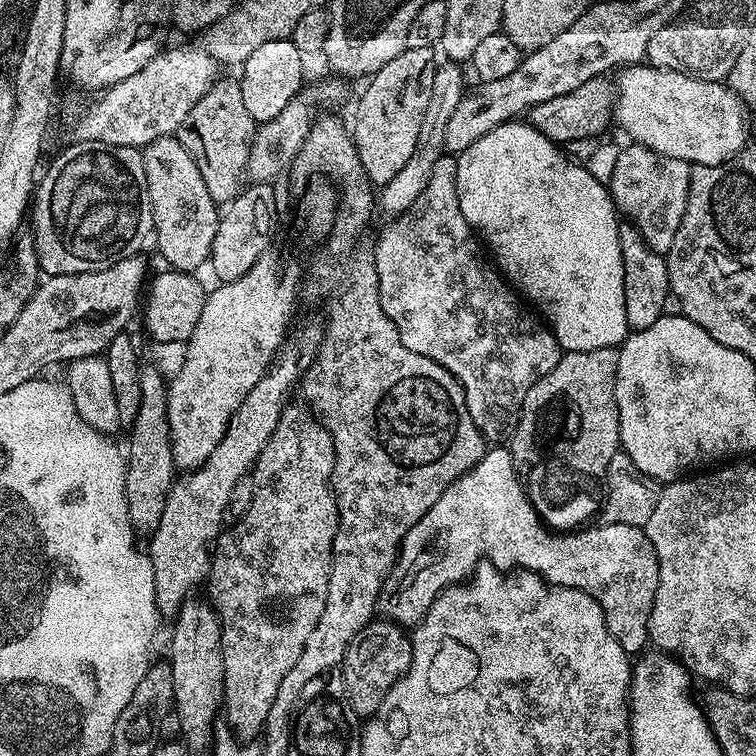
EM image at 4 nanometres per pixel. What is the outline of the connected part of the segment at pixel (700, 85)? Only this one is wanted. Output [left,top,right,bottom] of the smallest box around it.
[615,62,749,166]

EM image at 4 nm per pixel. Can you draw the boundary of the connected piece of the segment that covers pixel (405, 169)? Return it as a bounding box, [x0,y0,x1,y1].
[378,62,466,214]

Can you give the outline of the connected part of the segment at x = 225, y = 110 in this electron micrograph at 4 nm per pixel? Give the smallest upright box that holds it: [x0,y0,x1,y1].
[182,82,257,205]

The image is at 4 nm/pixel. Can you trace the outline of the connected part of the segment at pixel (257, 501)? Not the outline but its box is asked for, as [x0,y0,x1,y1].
[206,403,340,742]

